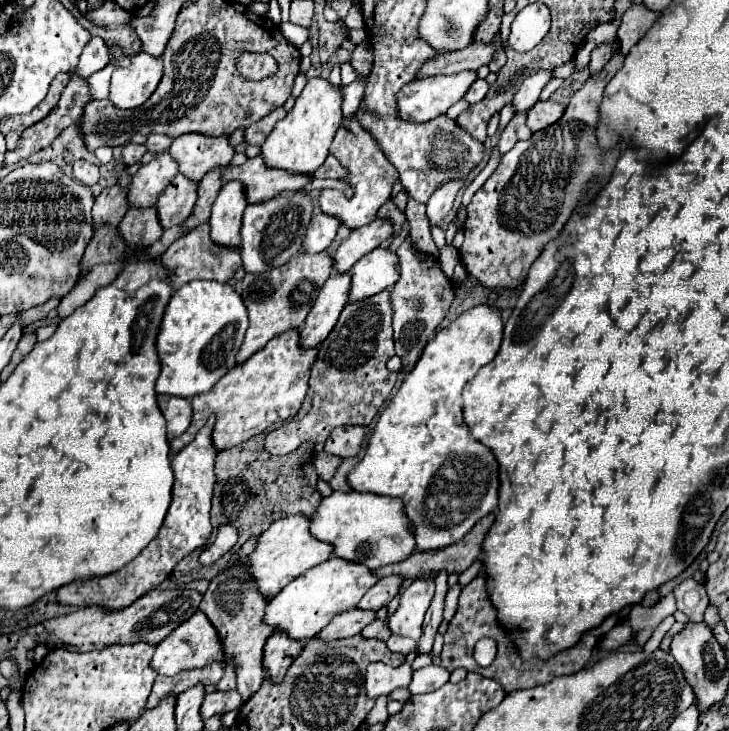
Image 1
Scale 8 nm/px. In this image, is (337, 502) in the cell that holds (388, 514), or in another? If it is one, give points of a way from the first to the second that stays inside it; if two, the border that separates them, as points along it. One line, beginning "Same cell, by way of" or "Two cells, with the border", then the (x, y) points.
Same cell, by way of (363, 501)

